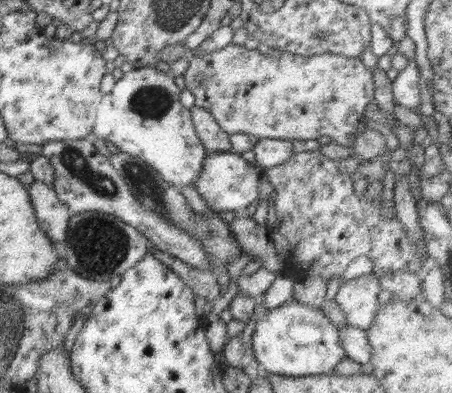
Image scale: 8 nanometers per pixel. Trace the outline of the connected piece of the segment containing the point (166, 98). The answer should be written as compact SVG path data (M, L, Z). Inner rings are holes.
M153 66L135 68L133 71L125 73L112 90L102 96L97 110L97 124L93 129L101 141L107 139L122 153L142 159L155 171L158 171L168 184L178 188L195 185L204 159L209 153L202 146L201 140L196 134L190 109L180 102L180 92L181 90L175 84L174 77L170 73L163 73Z

